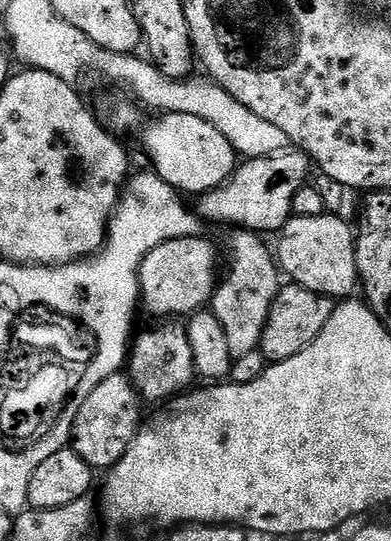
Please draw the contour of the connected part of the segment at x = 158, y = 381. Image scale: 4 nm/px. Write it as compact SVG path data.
M173 320L153 325L157 326L143 331L138 338L136 335L132 339L127 359L127 377L134 391L146 403L164 404L194 385L195 371L191 346L185 335L185 326Z

